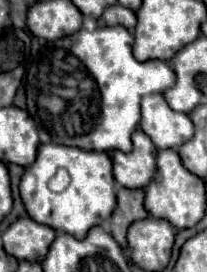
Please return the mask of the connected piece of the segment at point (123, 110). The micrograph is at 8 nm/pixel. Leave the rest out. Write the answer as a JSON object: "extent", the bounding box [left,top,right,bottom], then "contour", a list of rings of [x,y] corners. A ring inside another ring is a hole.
{"extent":[27,26,177,152],"contour":[[[101,26],[93,32],[81,28],[79,32],[65,36],[51,46],[57,66],[51,68],[53,74],[49,84],[51,88],[57,88],[57,94],[51,94],[47,102],[45,98],[33,96],[39,92],[29,90],[27,110],[35,124],[45,128],[55,144],[99,152],[129,152],[131,134],[141,118],[141,98],[171,88],[177,80],[173,68],[163,60],[139,62],[133,56],[133,36],[125,26]],[[57,96],[65,98],[65,108],[57,108]]]}

